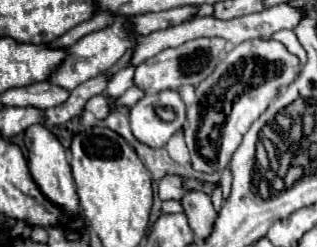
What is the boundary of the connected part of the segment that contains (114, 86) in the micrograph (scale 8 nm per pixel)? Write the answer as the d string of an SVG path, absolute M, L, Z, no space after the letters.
M127 66L123 70L119 70L111 82L107 84L107 94L109 96L121 96L127 88L133 86L133 74L135 74L135 66Z

